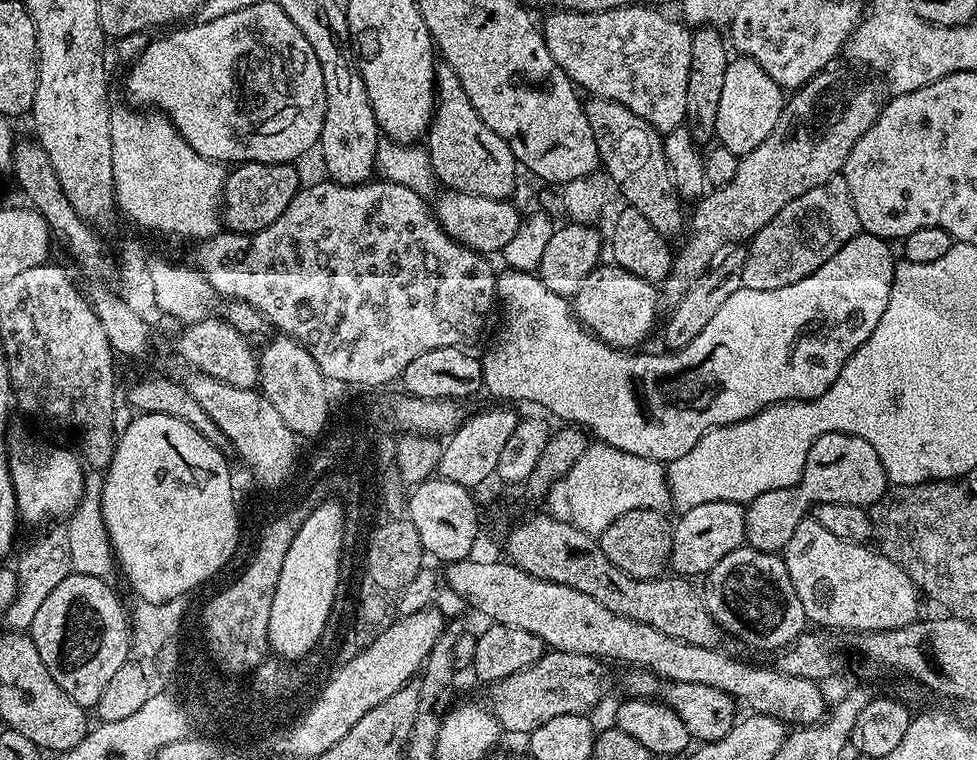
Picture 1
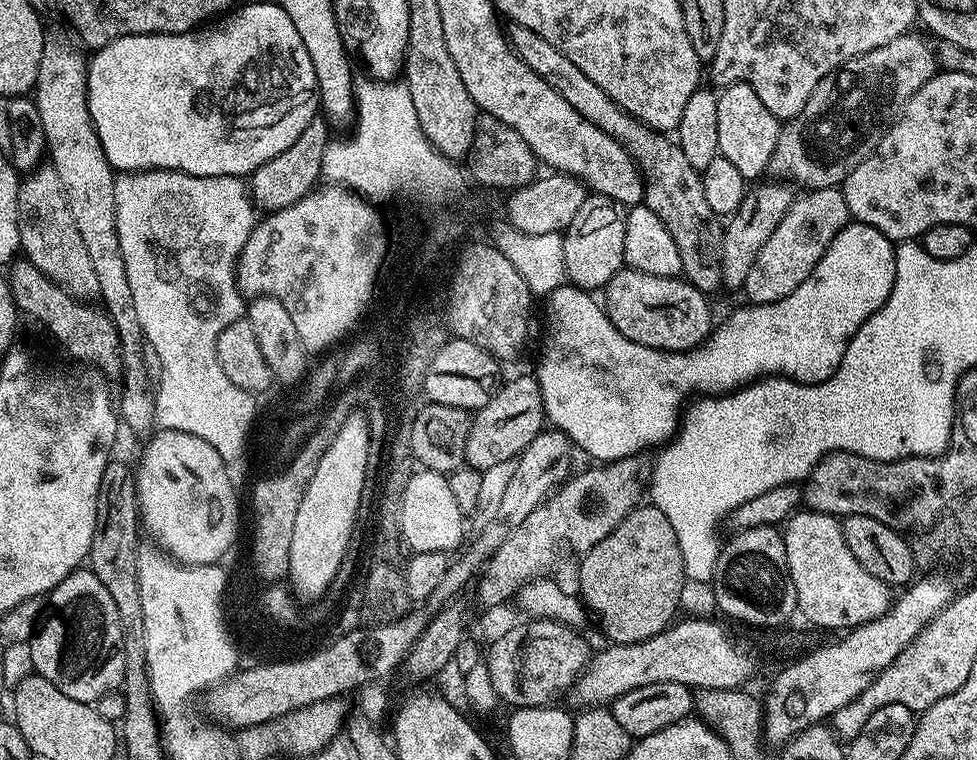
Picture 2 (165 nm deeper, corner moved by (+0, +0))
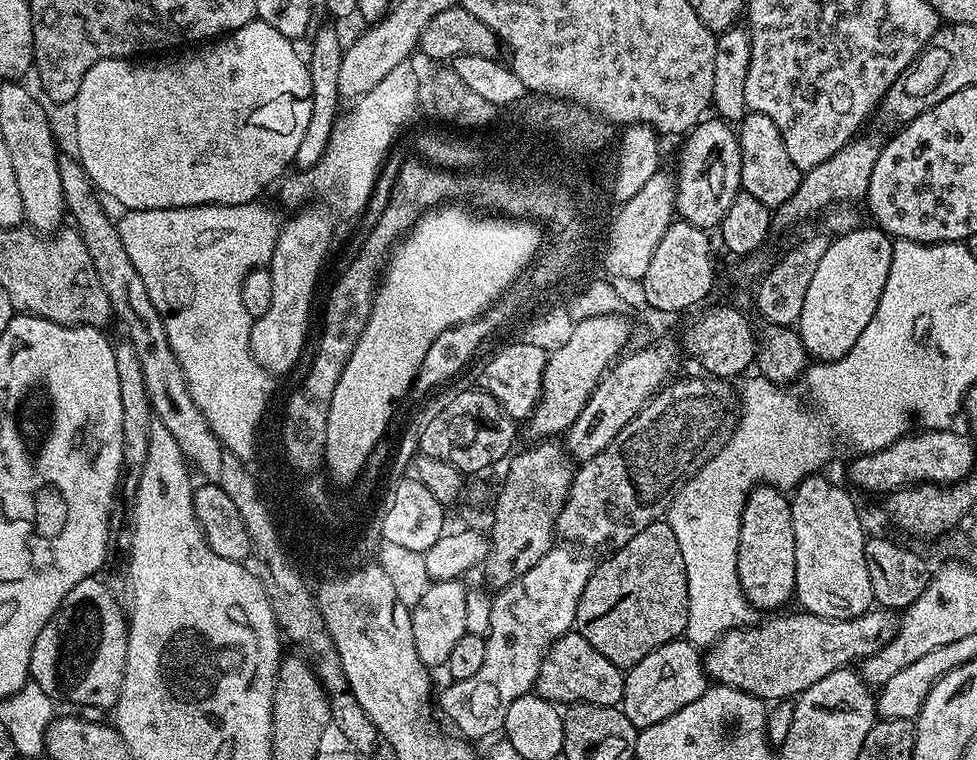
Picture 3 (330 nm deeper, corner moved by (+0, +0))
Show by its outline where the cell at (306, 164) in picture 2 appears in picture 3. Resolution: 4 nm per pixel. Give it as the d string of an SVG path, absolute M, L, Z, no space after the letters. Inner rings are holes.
M324 28L312 40L312 53L307 53L306 63L310 70L310 86L312 87L312 109L310 122L306 122L306 134L302 134L302 142L298 142L298 154L294 164L297 169L307 170L326 153L327 143L330 142L331 131L337 116L342 111L340 104L340 84L342 85L342 58L345 45L340 44L340 36L332 28Z

